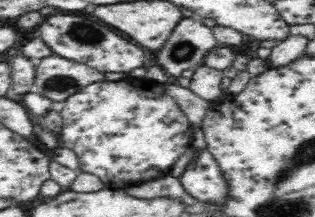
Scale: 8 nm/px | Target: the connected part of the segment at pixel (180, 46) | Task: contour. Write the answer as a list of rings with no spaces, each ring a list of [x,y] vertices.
[[[183,17],[169,40],[157,50],[158,66],[179,77],[183,70],[203,64],[207,53],[217,47],[217,41],[212,28],[203,25],[198,17]]]

